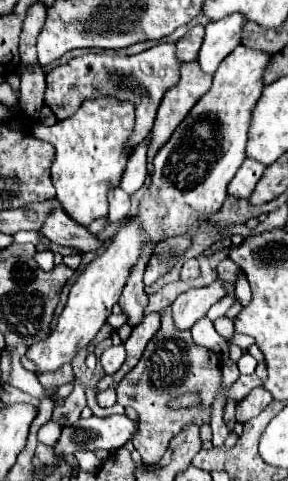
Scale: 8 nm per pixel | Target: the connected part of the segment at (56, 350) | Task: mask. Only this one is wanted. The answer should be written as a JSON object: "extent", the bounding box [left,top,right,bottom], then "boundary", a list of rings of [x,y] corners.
{"extent":[27,46,271,372],"boundary":[[[237,46],[217,68],[217,72],[213,74],[213,86],[211,90],[191,108],[191,112],[187,114],[187,118],[179,124],[177,132],[173,132],[169,144],[165,144],[165,148],[161,148],[161,152],[157,152],[153,166],[155,172],[151,176],[151,184],[145,192],[145,196],[139,202],[139,210],[133,222],[129,222],[127,226],[123,226],[113,242],[105,248],[103,254],[99,254],[95,260],[91,260],[87,264],[87,268],[77,276],[75,284],[71,286],[69,292],[69,300],[65,304],[63,314],[59,316],[59,324],[57,328],[53,328],[51,336],[47,340],[41,340],[37,344],[33,344],[27,350],[27,358],[33,360],[41,372],[53,372],[57,368],[61,368],[63,364],[71,362],[73,356],[79,352],[81,346],[87,346],[93,336],[99,332],[99,328],[105,324],[107,316],[111,314],[113,304],[119,300],[123,286],[127,284],[129,272],[135,268],[135,264],[139,262],[145,244],[157,244],[163,238],[171,238],[171,236],[181,236],[187,230],[191,230],[193,226],[197,226],[199,222],[203,222],[207,216],[215,214],[221,210],[223,200],[227,196],[227,184],[229,180],[235,176],[237,168],[241,166],[241,162],[245,160],[245,140],[247,140],[247,128],[249,128],[249,116],[251,110],[255,106],[255,102],[261,96],[263,90],[263,82],[261,76],[269,64],[271,56],[265,56],[261,52],[253,52],[245,46]]]}

